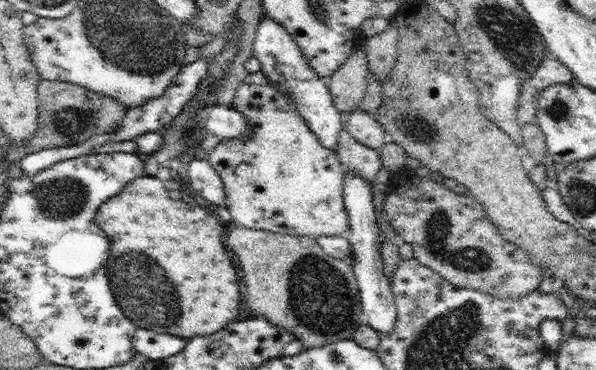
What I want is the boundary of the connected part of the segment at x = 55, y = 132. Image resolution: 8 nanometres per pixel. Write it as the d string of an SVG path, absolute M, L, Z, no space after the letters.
M41 79L38 83L38 129L31 138L25 140L25 143L29 142L29 144L21 148L21 156L44 148L57 148L85 142L95 135L97 130L87 91L86 88L74 83Z

